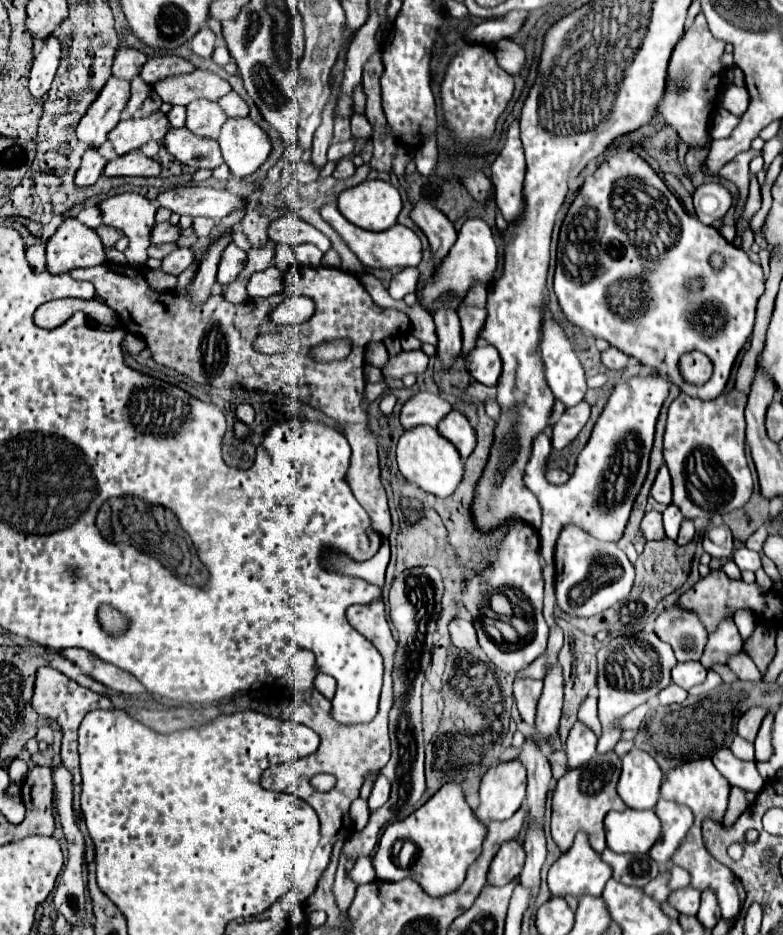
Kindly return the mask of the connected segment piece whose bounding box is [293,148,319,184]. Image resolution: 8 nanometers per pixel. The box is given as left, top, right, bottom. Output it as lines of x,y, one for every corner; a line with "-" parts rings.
307,148
301,156
301,160
295,164
295,170
293,170
293,176
297,178
299,184
309,184
313,180
317,180
319,172
315,170
315,166
311,164
311,148

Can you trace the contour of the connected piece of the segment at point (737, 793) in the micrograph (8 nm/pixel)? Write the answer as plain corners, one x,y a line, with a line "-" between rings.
731,788
731,794
729,794
729,806
727,806
727,812
725,812
725,820
723,824
731,824
743,810
747,808
747,798
745,798
745,792
739,790
739,788

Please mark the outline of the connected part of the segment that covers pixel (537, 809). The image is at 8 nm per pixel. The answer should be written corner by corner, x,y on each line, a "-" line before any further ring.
527,734
527,740
521,748
521,754
519,754
519,760
525,764
527,768
527,804
529,804
529,824
539,824
543,826
543,816
545,816
545,798
549,794
549,782
551,782
551,766
549,766
549,760
545,756
545,752
529,738

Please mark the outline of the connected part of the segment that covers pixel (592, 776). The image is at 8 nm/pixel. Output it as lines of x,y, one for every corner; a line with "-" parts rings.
615,752
607,754
595,754
585,766
567,770
553,790
553,816
551,816
551,834
557,846
567,852
573,844
573,838
579,830
589,834
591,846
601,854
605,844
605,832
603,832
603,818
611,810
625,810
627,806
617,794
617,780
621,774
621,758

